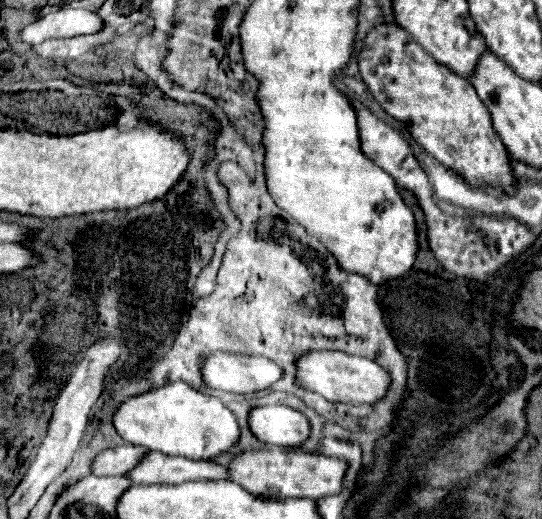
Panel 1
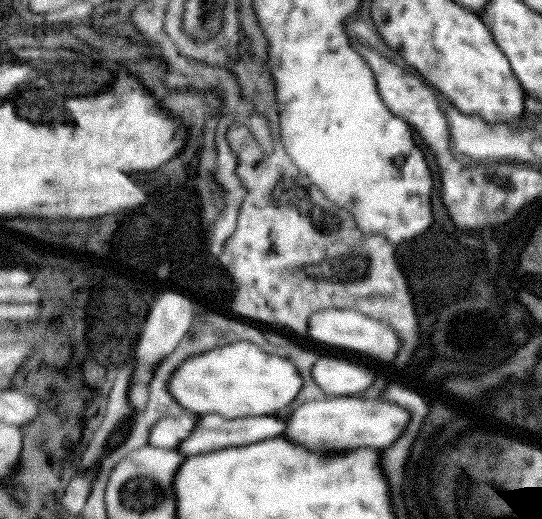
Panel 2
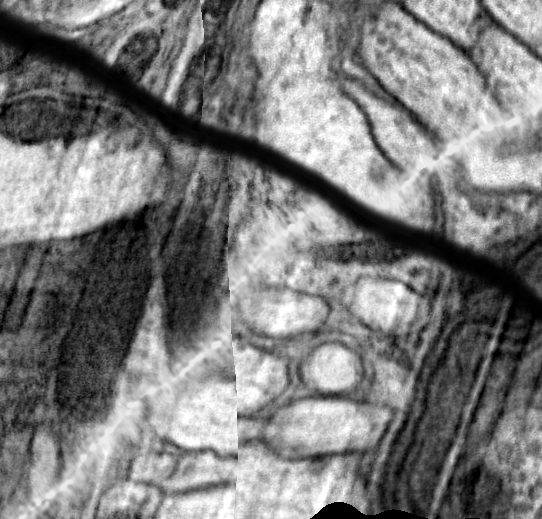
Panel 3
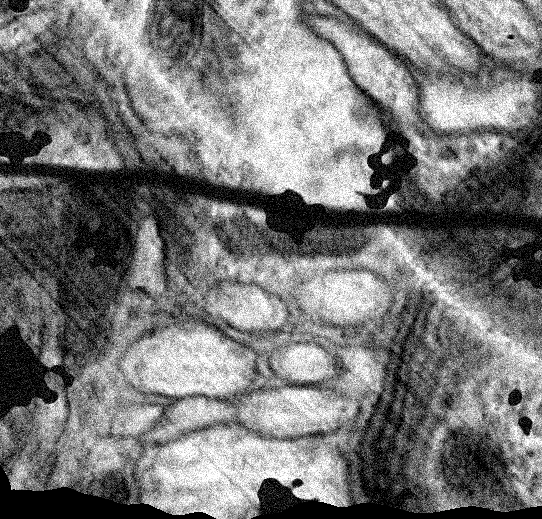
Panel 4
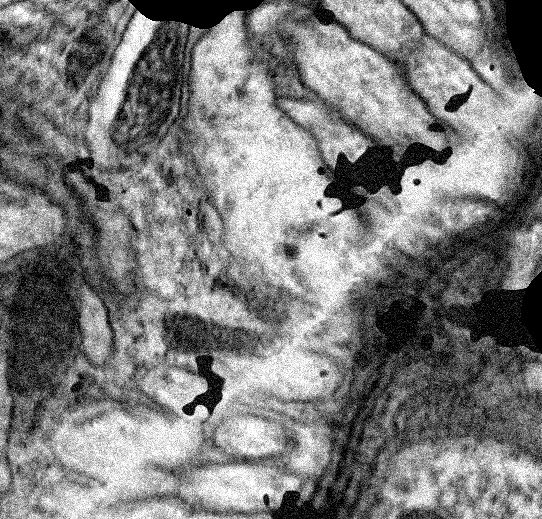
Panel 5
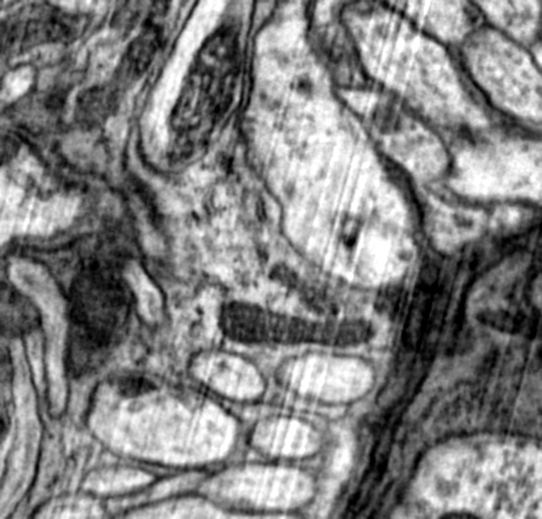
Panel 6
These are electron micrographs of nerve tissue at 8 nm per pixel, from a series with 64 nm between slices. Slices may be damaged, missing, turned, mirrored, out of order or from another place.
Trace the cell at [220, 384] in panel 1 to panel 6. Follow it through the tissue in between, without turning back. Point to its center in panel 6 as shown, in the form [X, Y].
[228, 375]

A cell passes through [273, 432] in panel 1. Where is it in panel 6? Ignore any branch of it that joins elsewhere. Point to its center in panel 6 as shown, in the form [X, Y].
[279, 439]

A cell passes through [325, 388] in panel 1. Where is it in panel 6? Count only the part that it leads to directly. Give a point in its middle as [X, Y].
[327, 379]

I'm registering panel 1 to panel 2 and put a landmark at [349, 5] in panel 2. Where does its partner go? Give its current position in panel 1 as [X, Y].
[331, 52]

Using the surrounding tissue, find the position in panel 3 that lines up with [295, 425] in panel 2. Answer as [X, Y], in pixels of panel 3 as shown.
[289, 428]

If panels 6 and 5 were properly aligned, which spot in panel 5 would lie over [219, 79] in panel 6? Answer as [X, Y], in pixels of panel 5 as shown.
[156, 91]

